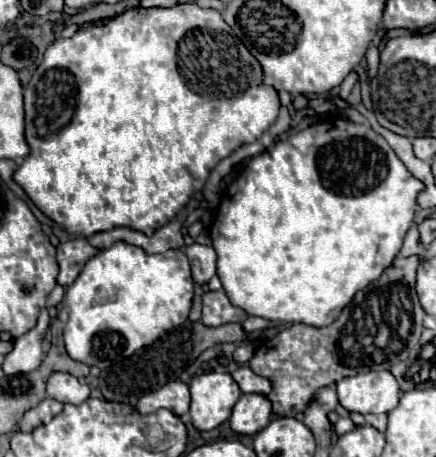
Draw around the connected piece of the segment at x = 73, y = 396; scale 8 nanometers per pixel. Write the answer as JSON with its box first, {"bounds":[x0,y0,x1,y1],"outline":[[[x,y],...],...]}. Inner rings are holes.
{"bounds":[46,373,90,405],"outline":[[[52,373],[50,379],[48,379],[46,393],[48,393],[48,397],[52,397],[60,403],[80,405],[90,397],[90,387],[80,383],[70,373]]]}

